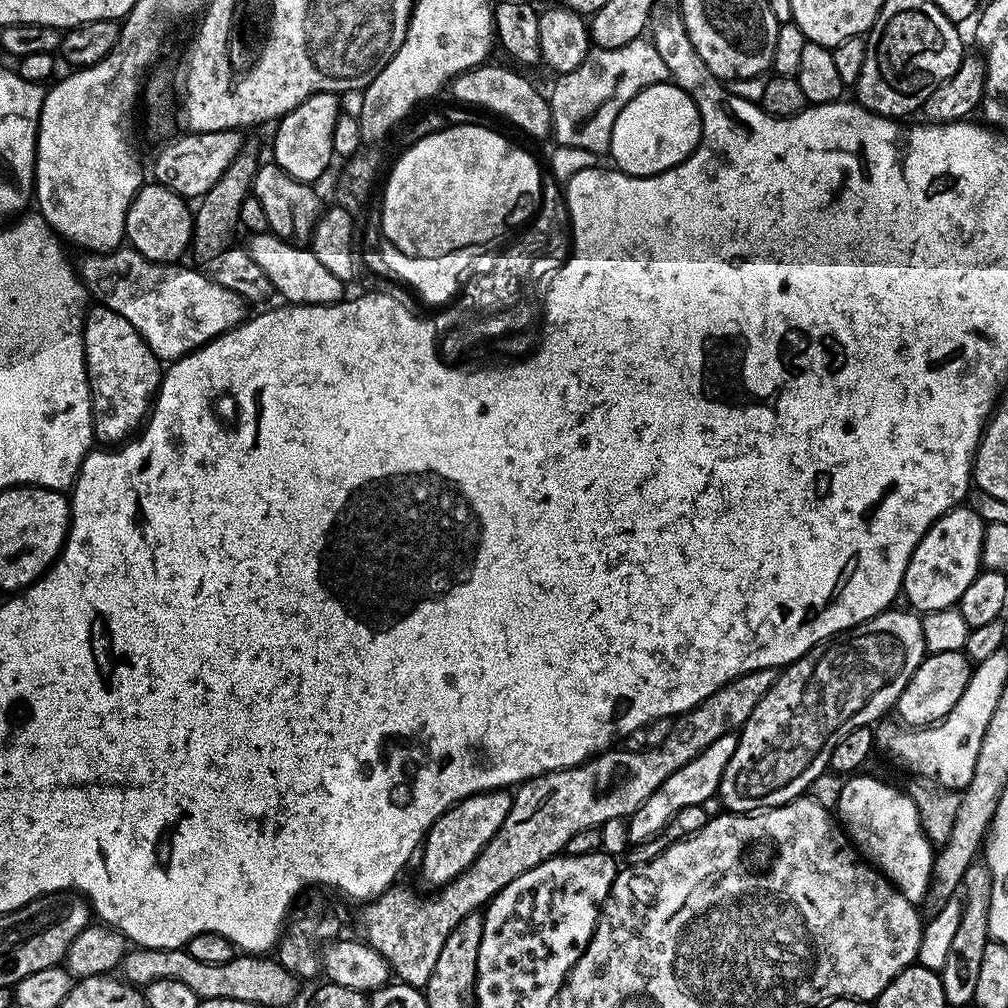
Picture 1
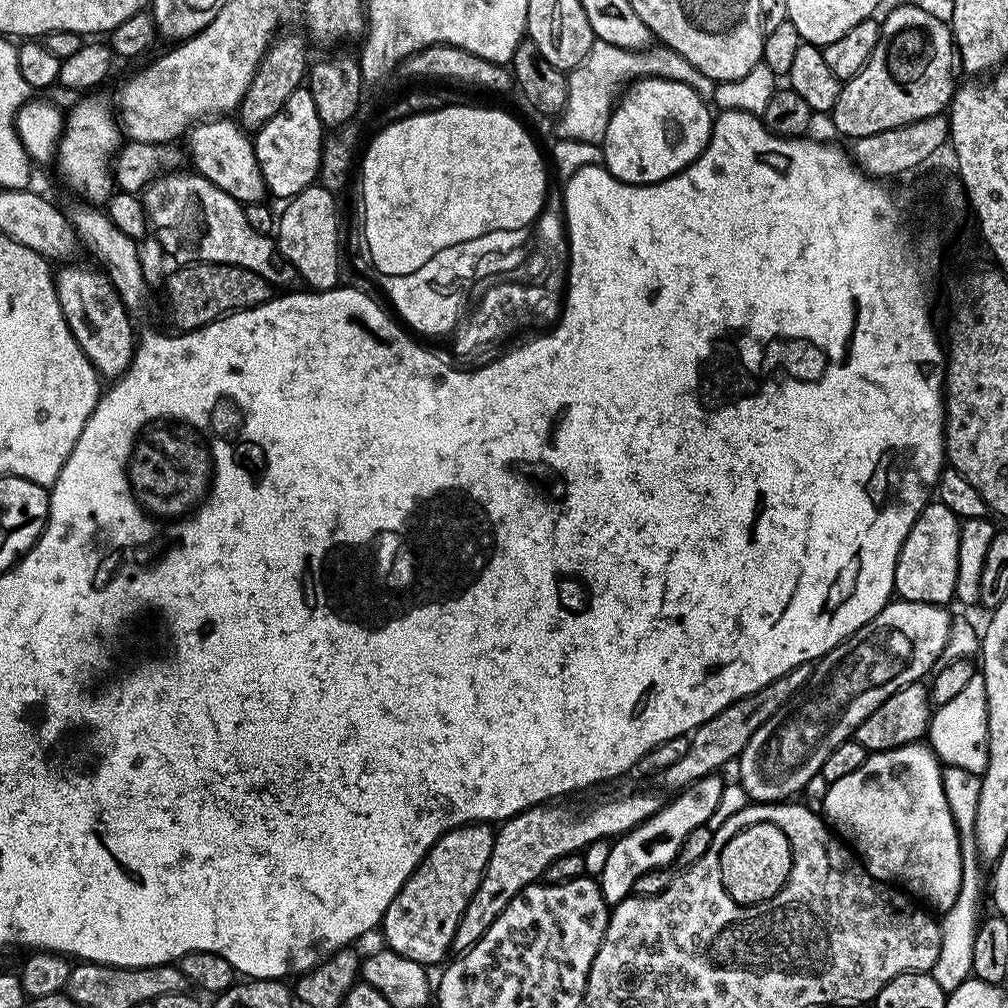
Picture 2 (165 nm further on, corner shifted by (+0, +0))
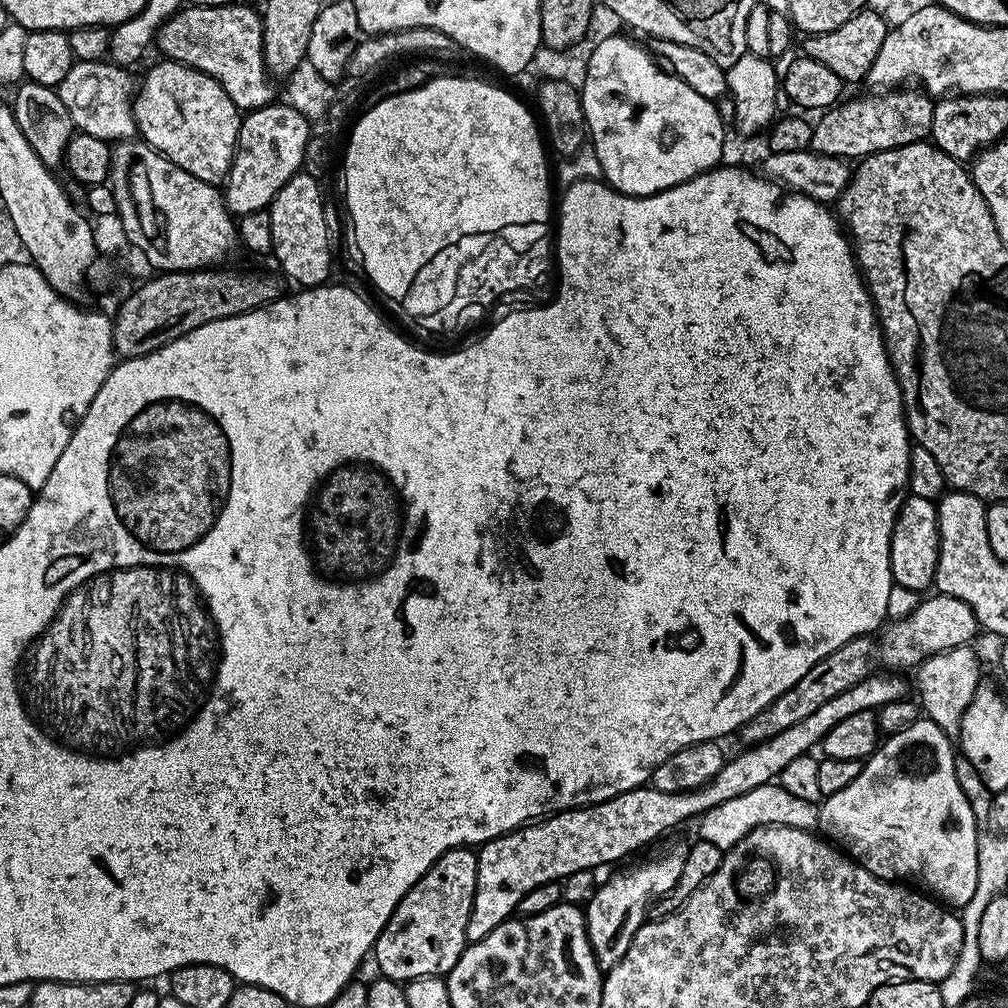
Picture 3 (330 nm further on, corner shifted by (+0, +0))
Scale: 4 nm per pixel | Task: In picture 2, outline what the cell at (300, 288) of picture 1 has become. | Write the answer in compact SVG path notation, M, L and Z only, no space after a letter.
M177 170L169 172L167 175L157 176L144 189L142 203L154 236L156 232L157 242L174 259L180 260L176 262L179 262L181 265L198 264L200 261L205 260L215 264L242 266L246 270L254 270L254 274L262 274L262 278L266 278L266 282L270 282L280 290L291 289L295 285L292 283L297 283L298 277L294 266L285 260L275 239L266 234L258 234L258 230L254 230L250 226L250 222L246 222L244 205L237 202L234 198L230 198L230 194L218 190L218 186L214 186L204 176L193 174L188 170Z

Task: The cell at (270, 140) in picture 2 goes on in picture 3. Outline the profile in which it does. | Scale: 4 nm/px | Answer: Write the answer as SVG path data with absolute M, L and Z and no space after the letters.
M273 102L267 104L265 108L251 109L241 119L240 133L236 143L236 156L232 160L232 165L228 171L228 179L222 188L224 203L228 206L228 211L233 217L239 218L250 214L254 210L262 210L271 205L273 198L286 186L290 177L295 176L304 166L304 151L306 142L310 135L310 121L291 107L287 102Z

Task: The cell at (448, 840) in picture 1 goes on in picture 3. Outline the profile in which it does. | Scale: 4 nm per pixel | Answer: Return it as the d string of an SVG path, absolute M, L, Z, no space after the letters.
M471 847L452 848L443 852L426 870L426 874L398 902L394 914L386 922L382 934L376 939L374 957L381 977L397 982L422 979L423 976L447 977L466 947L466 922L476 893L476 857Z

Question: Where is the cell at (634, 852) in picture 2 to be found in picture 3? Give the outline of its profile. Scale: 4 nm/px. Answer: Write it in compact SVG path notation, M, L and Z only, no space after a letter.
M676 844L664 858L620 872L597 887L584 908L584 921L588 927L590 946L601 969L607 970L622 962L622 954L630 950L630 942L634 942L634 934L638 934L649 915L652 901L665 896L678 882L678 874L682 874L682 862L686 862L687 853L685 845Z

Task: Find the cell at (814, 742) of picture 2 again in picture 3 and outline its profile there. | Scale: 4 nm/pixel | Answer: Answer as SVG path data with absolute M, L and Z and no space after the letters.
M932 594L929 600L922 601L909 616L902 617L897 624L890 624L883 629L884 637L878 640L878 660L888 670L915 669L929 656L967 645L978 632L974 610L970 610L966 602L939 594Z

